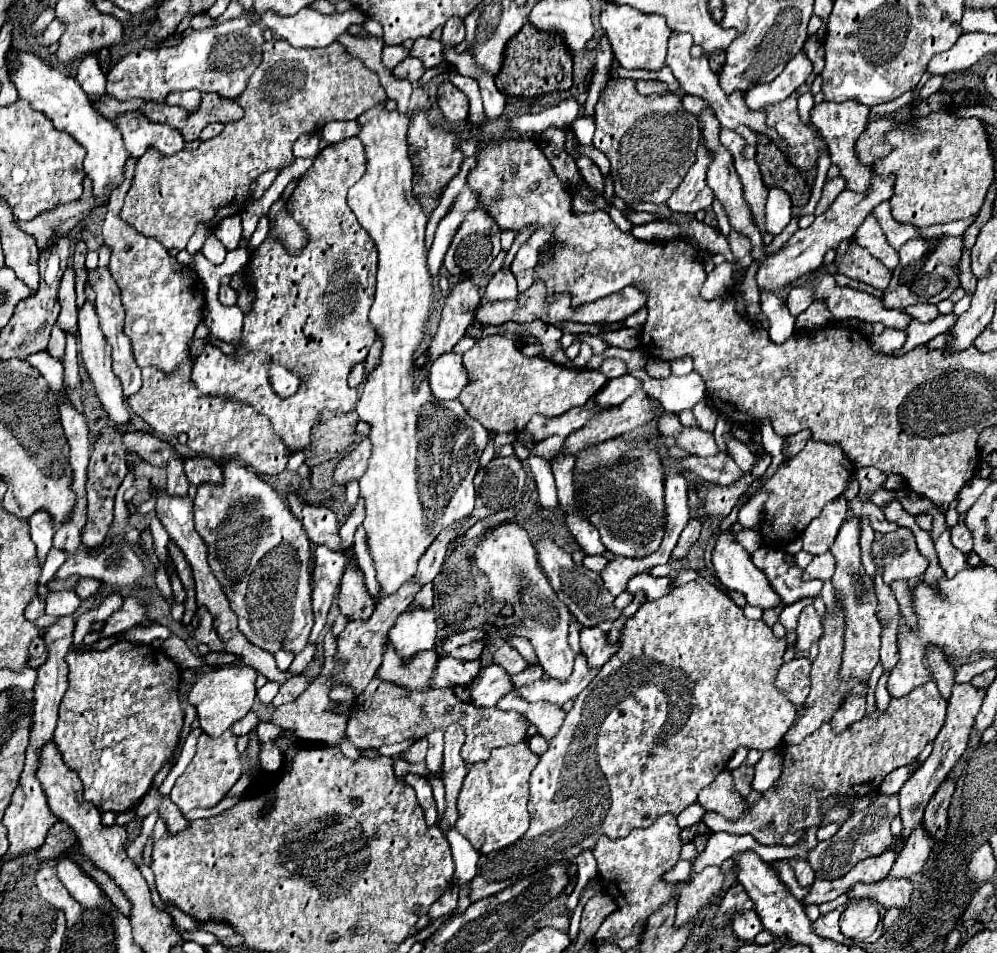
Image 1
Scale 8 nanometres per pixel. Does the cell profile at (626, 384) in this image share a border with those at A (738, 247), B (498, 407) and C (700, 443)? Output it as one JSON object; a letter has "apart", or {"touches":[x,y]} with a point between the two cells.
{"A":"apart","B":{"touches":[602,388]},"C":"apart"}

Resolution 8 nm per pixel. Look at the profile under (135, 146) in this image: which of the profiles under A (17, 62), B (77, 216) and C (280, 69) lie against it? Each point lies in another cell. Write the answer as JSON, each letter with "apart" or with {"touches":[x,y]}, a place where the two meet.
{"A":{"touches":[118,130]},"B":"apart","C":{"touches":[161,152]}}

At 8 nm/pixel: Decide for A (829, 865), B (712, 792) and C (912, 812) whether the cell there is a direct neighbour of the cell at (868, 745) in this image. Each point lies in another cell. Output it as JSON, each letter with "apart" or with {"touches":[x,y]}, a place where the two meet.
{"A":{"touches":[848,819]},"B":{"touches":[725,816]},"C":{"touches":[944,720]}}

